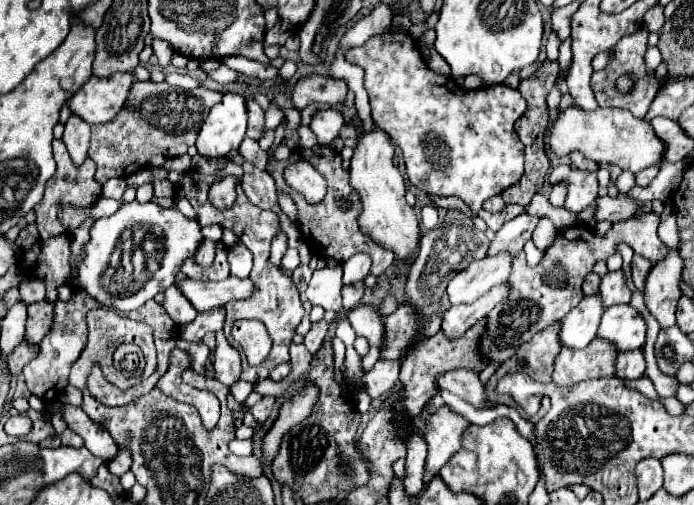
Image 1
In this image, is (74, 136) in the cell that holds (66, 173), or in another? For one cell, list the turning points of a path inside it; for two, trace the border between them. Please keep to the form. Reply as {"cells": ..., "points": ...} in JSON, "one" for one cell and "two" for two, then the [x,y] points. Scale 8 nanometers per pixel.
{"cells":"two","points":[[62,139],[63,143],[65,143],[67,149],[69,150],[71,159],[73,160],[74,164],[80,165],[88,156]]}

